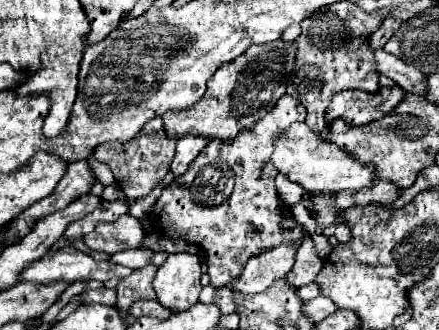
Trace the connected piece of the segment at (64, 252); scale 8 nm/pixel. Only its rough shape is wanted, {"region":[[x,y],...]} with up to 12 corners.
{"region":[[66,245],[28,265],[32,283],[108,281],[132,273]]}

